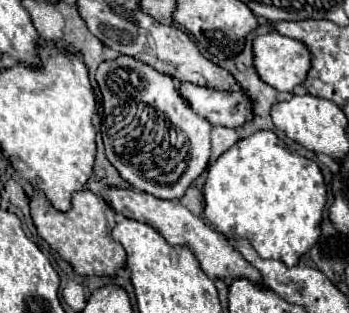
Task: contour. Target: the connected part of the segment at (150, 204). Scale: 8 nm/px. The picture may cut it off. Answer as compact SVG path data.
M106 188L102 192L102 198L120 214L124 214L126 218L134 218L142 224L152 226L156 232L160 232L164 236L164 240L172 246L186 246L192 250L192 254L198 258L204 274L212 280L220 278L220 280L250 280L256 286L264 286L262 284L262 276L260 272L256 272L256 268L252 268L252 264L248 264L248 260L244 260L240 256L240 252L236 252L236 248L216 230L212 230L204 220L200 220L198 216L194 216L188 208L184 208L178 200L158 200L152 194L144 194L132 188Z

